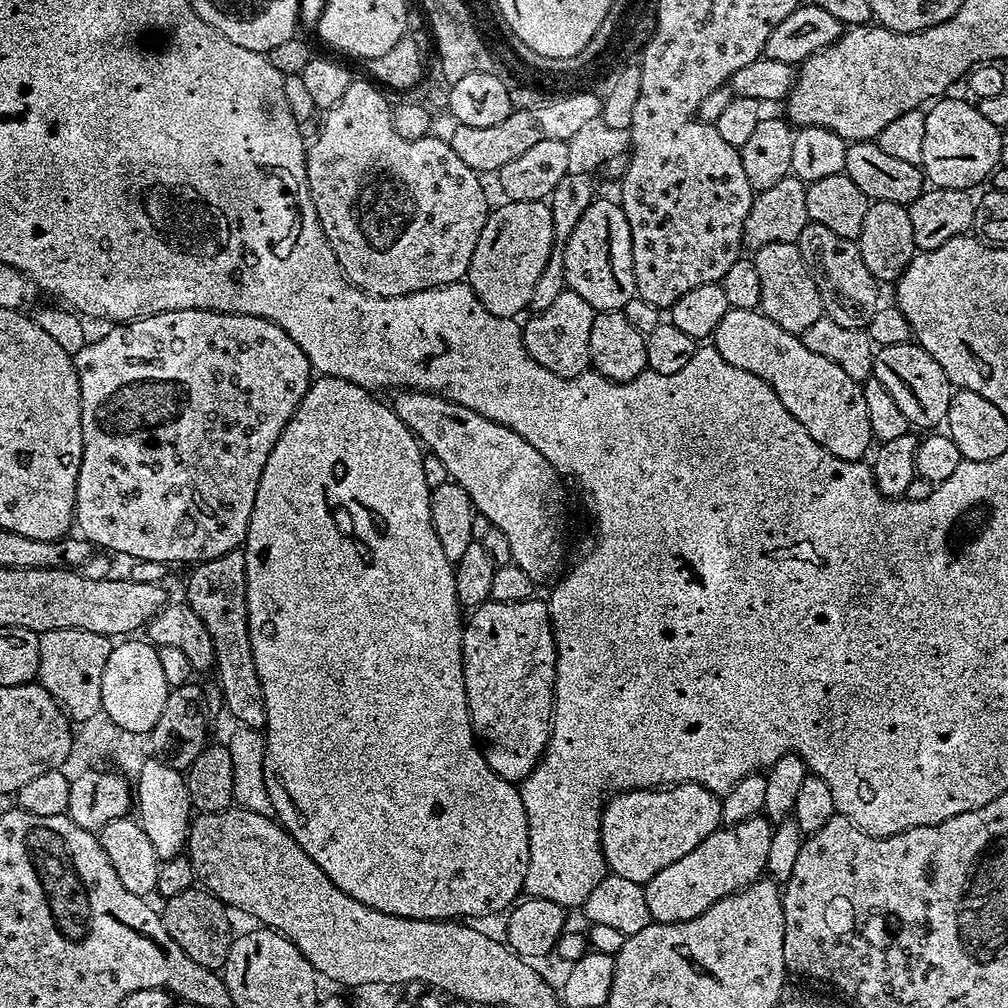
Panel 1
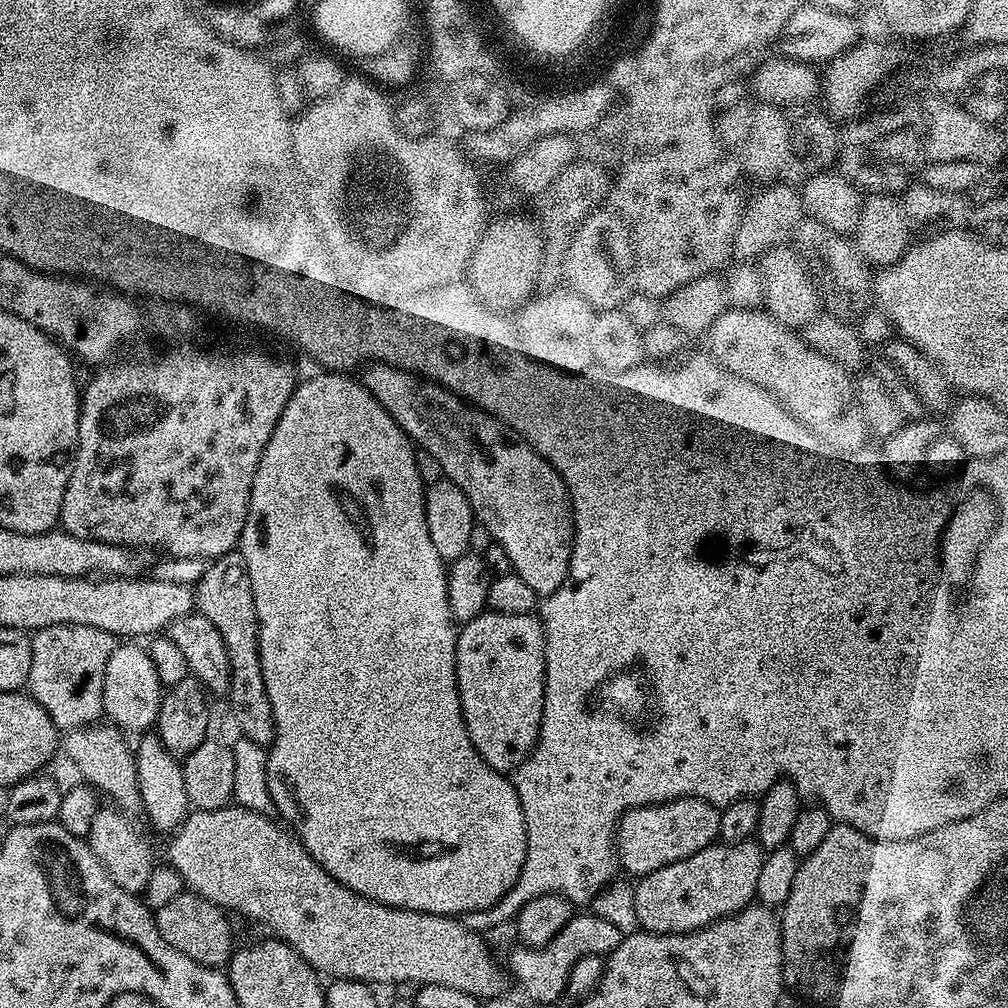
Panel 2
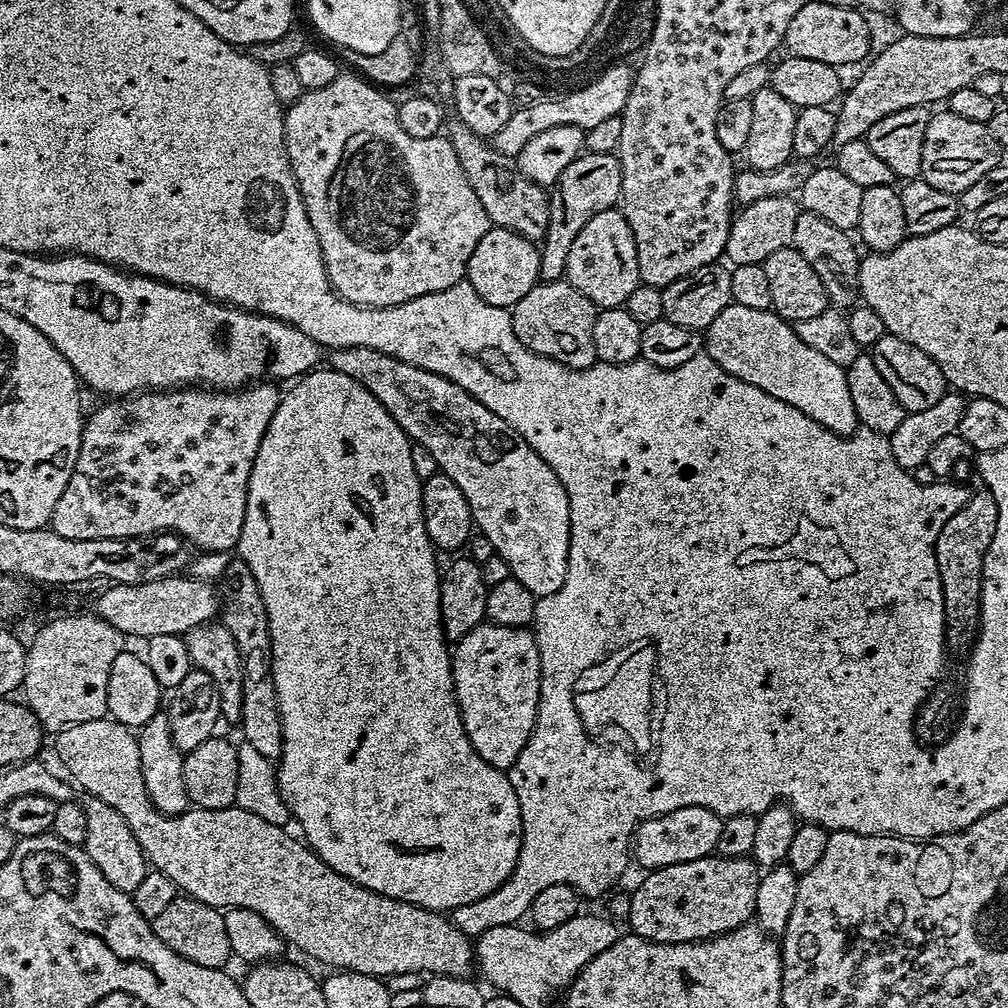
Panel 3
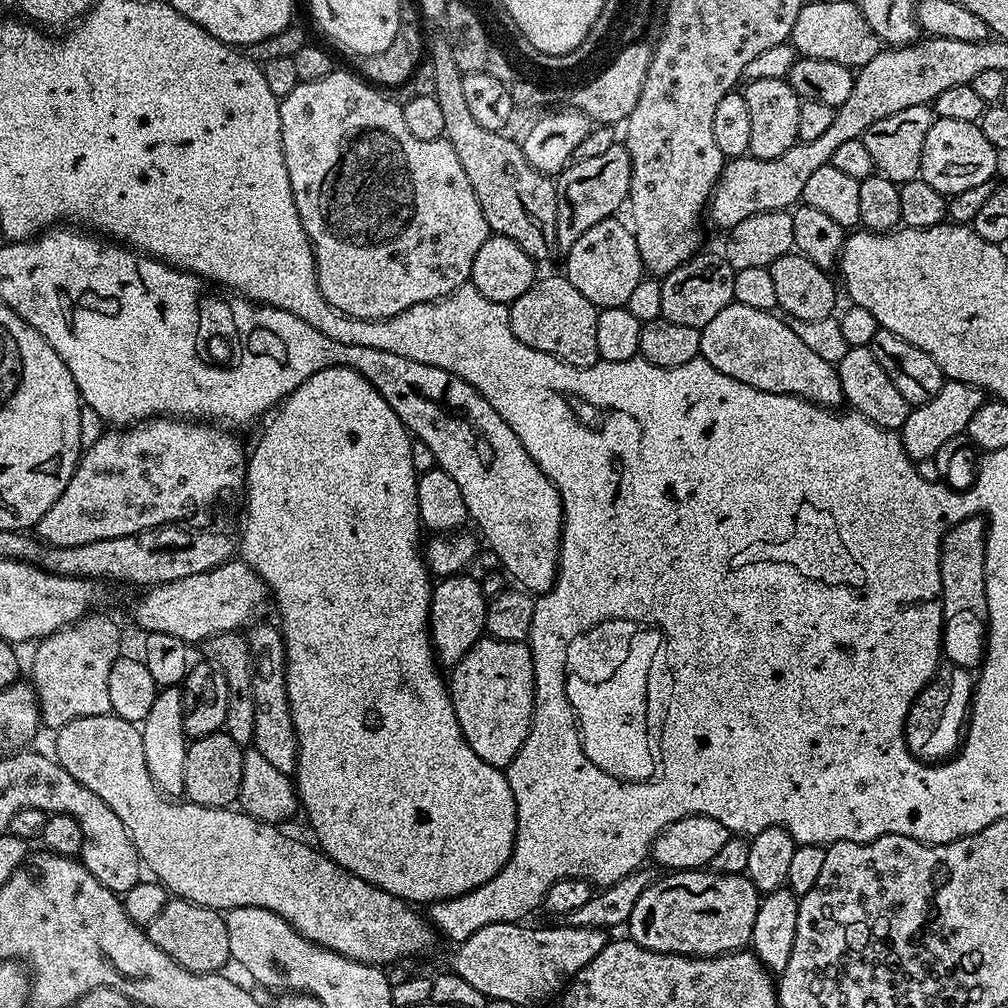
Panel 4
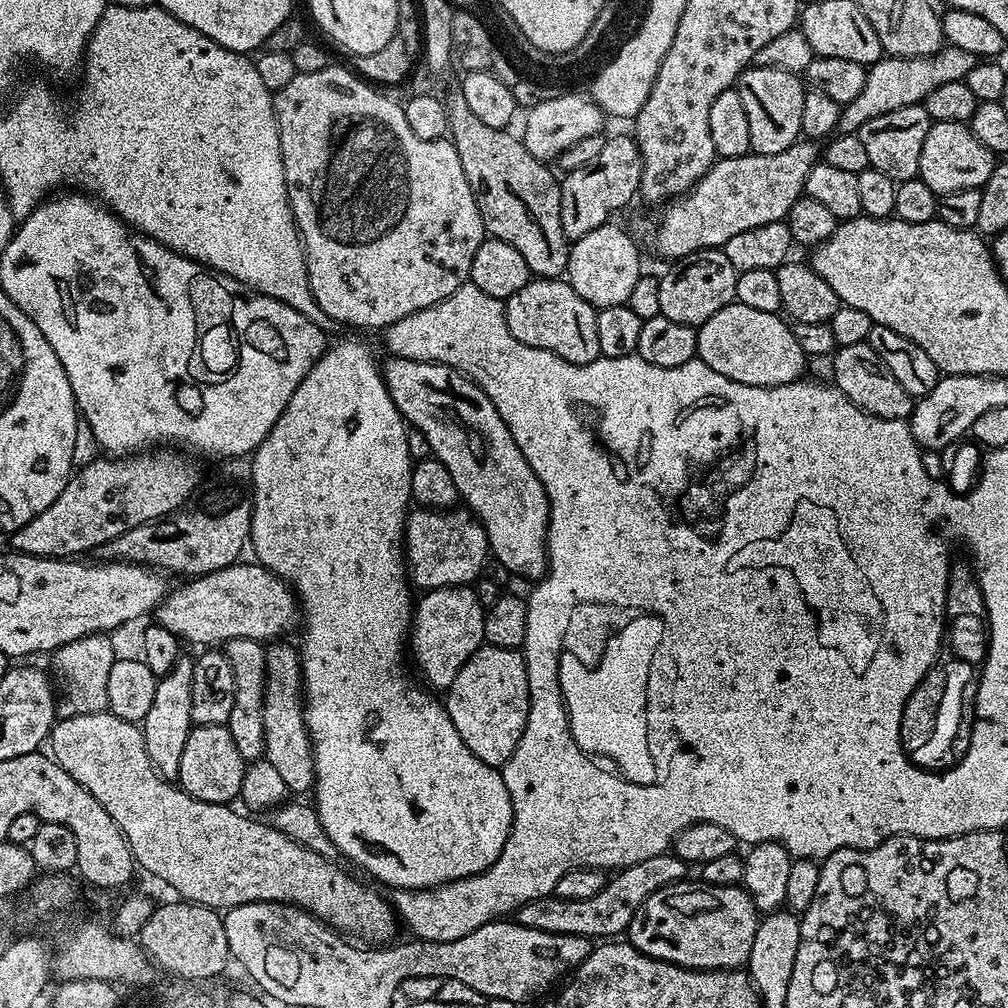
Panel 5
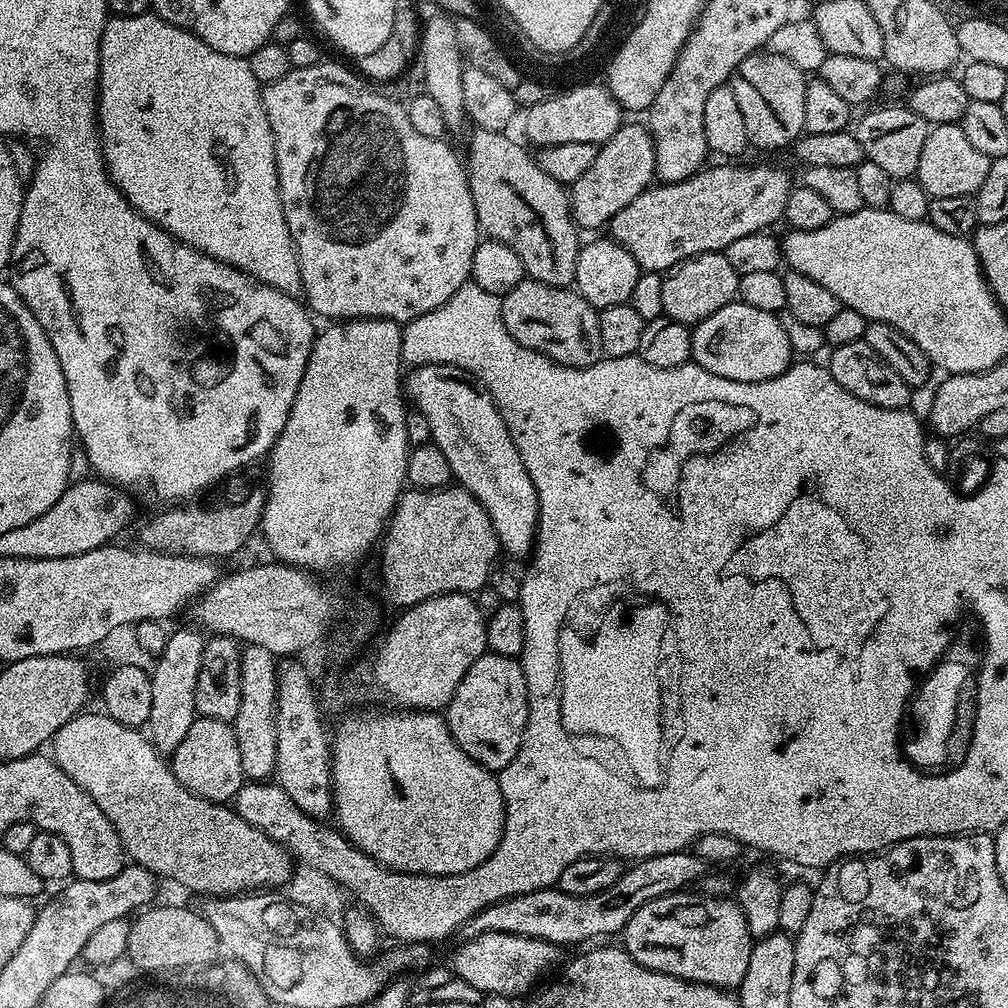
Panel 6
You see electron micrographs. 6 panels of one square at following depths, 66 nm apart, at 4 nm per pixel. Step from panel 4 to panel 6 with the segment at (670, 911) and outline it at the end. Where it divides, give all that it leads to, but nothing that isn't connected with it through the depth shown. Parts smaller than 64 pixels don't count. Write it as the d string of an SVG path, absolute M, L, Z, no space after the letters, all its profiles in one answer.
M685 890L654 898L630 918L622 933L624 951L642 966L670 974L674 978L689 980L695 984L709 984L715 988L739 989L746 978L746 966L750 966L750 954L754 938L748 933L746 918L735 899L723 896L702 896L695 890Z

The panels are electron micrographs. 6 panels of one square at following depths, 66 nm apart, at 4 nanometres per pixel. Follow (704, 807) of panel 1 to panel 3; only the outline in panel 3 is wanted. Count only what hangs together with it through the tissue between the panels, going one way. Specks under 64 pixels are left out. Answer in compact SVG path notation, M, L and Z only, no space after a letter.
M686 806L664 816L644 820L636 827L636 835L630 845L631 855L644 870L665 868L678 862L690 862L703 856L713 855L718 846L718 834L722 834L724 820L709 808Z

